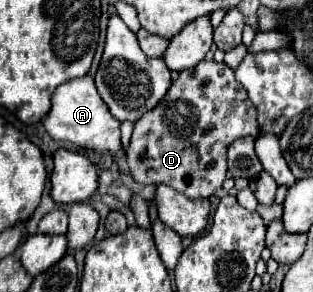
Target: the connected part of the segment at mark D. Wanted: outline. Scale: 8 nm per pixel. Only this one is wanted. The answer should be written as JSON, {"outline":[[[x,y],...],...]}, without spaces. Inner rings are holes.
{"outline":[[[200,61],[172,83],[166,99],[146,113],[134,127],[126,153],[130,173],[140,183],[170,185],[186,197],[210,197],[226,179],[226,149],[238,137],[258,137],[254,105],[224,63]]]}

